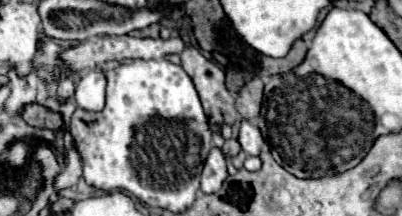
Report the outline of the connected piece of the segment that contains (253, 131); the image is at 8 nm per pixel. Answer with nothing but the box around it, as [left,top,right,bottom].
[238,121,264,156]

